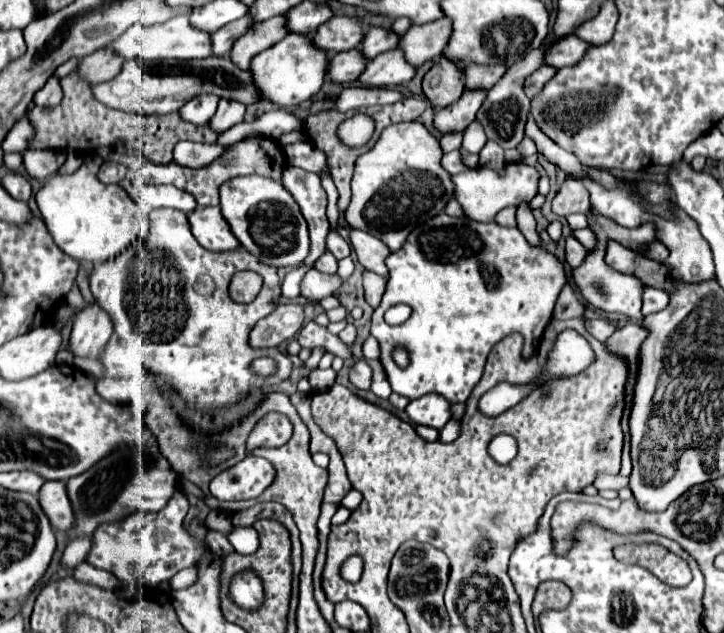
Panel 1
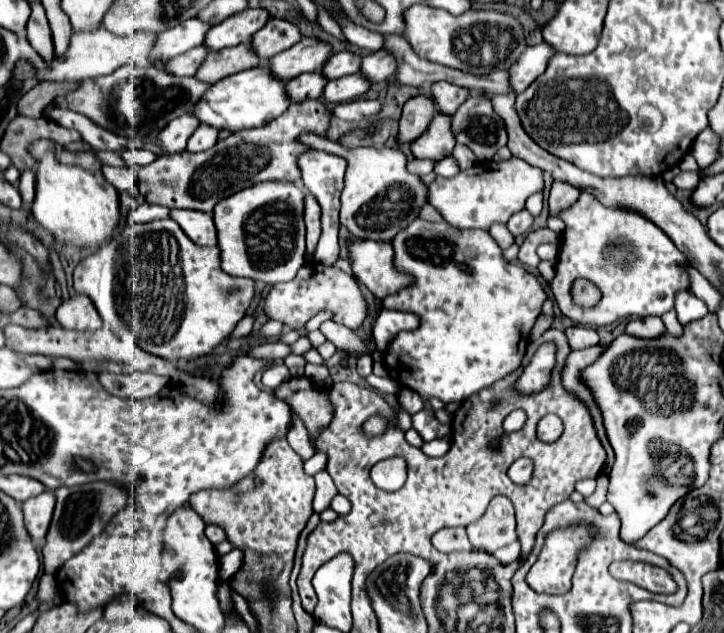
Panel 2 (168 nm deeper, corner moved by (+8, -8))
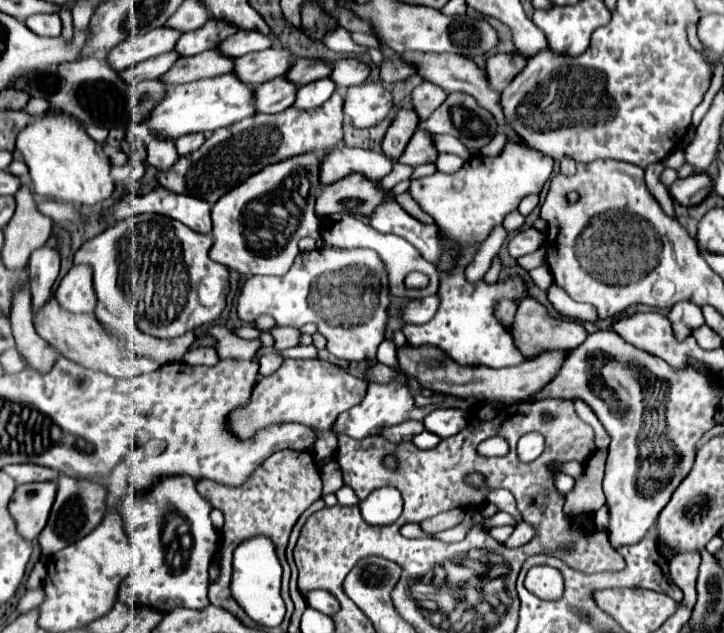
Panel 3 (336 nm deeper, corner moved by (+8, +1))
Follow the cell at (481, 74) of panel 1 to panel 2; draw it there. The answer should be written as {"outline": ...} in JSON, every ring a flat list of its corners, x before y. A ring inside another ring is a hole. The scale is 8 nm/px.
{"outline":[[435,82,431,86,429,96,433,98,437,110,441,114,449,116,449,114,453,114,453,110,457,110,457,106,461,106,461,102,467,100,469,90,455,86,455,84,449,84,449,82]]}

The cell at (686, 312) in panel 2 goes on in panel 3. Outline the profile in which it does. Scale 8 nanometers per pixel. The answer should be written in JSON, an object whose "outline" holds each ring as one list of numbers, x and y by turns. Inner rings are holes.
{"outline":[[679,301,677,305,673,305,667,317,673,325,673,331,675,331,677,339,687,337,691,333,691,329,701,327,705,323,701,307,695,305,695,303,689,303,689,301]]}

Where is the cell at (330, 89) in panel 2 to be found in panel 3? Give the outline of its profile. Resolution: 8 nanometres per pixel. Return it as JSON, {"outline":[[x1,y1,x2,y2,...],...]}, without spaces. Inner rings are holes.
{"outline":[[331,77,313,81,313,83,309,83,309,85,303,85,303,87,299,87,299,91,297,91,295,107,299,107,299,109,319,107,321,103,327,101,327,97,329,97,335,89,337,89,337,85,333,85,333,79,331,79]]}

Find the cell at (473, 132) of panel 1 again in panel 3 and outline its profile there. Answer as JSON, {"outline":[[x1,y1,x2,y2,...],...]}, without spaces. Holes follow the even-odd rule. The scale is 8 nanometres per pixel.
{"outline":[[441,153,435,161,437,169,443,171,443,173,455,173,461,165,463,165,463,159,457,157,457,155,451,155,451,153]]}

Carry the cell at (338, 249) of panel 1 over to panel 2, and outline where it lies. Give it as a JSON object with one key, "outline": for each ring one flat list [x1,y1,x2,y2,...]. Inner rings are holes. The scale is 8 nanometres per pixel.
{"outline":[[309,150,309,152,301,154,299,166,301,166,305,188,315,196,315,200,323,208,323,216,321,216,323,232,321,232,321,238,319,238,319,244,315,248,313,258,317,262,325,262,331,266,331,264,335,264,335,260,339,256,339,194,343,190,343,176,347,170,347,160,341,156,335,156,335,154]]}

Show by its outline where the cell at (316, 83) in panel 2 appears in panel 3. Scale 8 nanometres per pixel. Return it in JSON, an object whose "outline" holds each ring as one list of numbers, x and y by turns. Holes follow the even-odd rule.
{"outline":[[285,77,267,81,255,89,255,107,259,113,279,113,293,105,297,89,299,87,293,85,293,81,285,81]]}

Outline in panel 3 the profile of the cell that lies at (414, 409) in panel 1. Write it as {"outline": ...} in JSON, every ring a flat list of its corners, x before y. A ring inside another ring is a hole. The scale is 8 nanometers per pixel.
{"outline":[[435,409,423,419,423,425,427,431,445,439,459,433,467,425,467,419,469,415,463,409]]}

